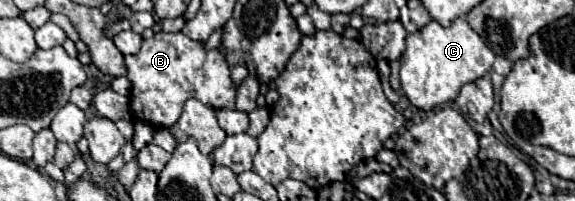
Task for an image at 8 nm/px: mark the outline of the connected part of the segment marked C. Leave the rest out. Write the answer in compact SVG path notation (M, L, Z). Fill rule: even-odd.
M465 19L453 21L451 27L441 27L437 21L427 23L423 29L407 35L407 49L401 55L401 89L411 105L423 111L453 101L459 95L461 85L475 81L489 73L495 55L481 41L481 37L469 27Z

